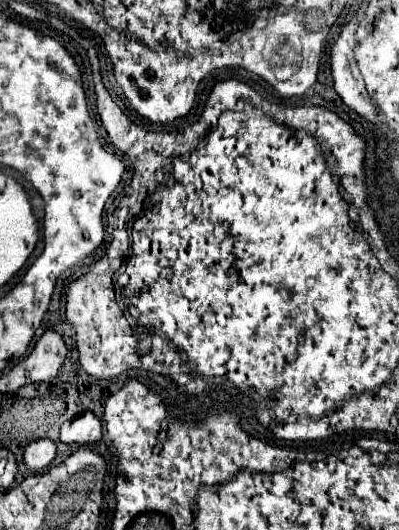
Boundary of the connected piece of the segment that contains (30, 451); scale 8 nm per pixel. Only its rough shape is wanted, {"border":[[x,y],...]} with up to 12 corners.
{"border":[[35,440],[25,448],[23,462],[45,470],[57,456],[55,440]]}

